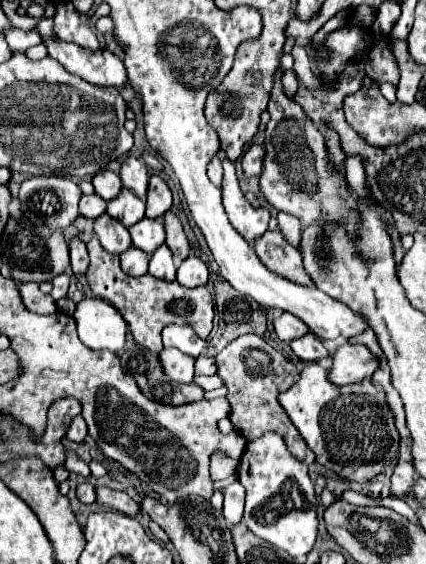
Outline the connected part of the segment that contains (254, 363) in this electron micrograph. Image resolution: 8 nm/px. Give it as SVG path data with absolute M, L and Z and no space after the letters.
M241 335L235 341L231 341L221 353L217 353L217 365L217 375L225 381L229 389L227 399L231 401L231 421L235 429L241 431L241 435L247 441L253 441L267 431L275 431L285 439L289 451L299 461L311 465L315 461L315 455L311 453L311 449L307 449L307 443L299 437L299 431L293 427L285 409L277 401L279 393L287 391L291 385L297 383L299 373L295 371L295 365L259 335Z

